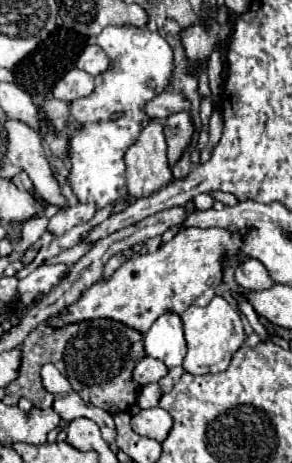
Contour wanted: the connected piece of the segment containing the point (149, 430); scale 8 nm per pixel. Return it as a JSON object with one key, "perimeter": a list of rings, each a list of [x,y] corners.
{"perimeter":[[[155,406],[155,408],[149,408],[149,410],[141,410],[141,412],[135,412],[131,416],[131,428],[133,432],[137,432],[139,436],[147,436],[147,438],[153,438],[157,442],[163,442],[171,430],[171,416]]]}

